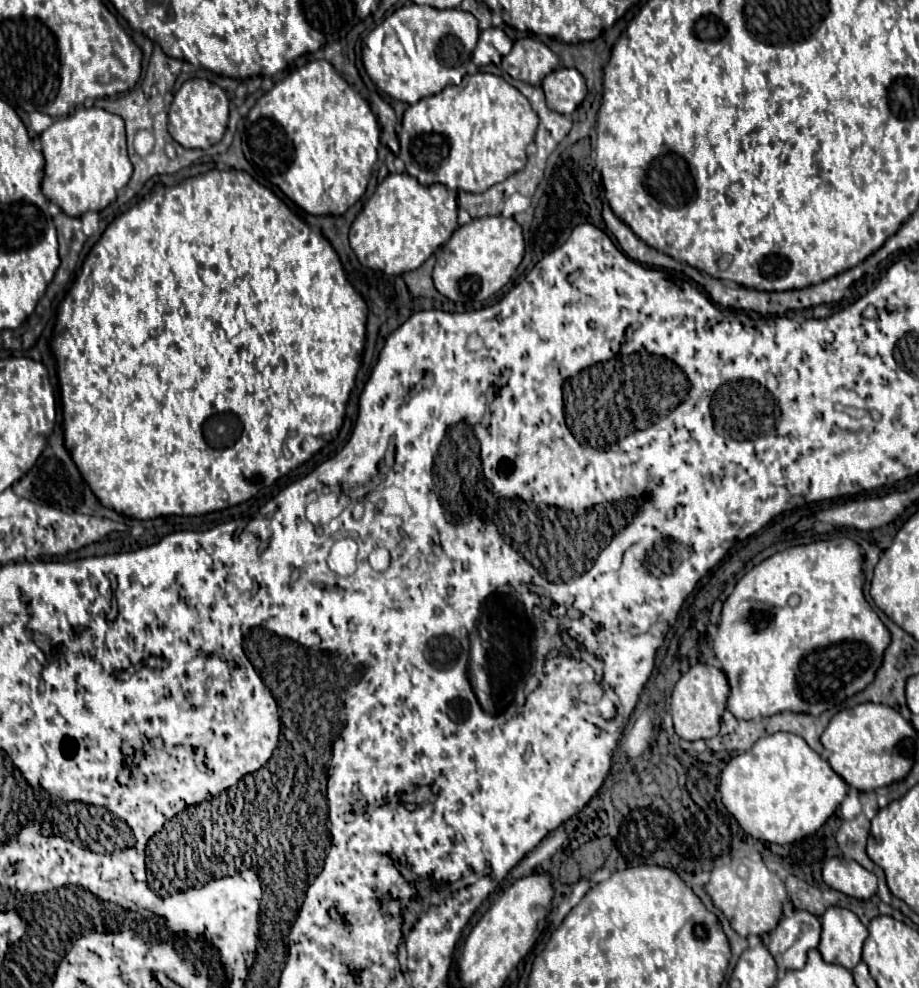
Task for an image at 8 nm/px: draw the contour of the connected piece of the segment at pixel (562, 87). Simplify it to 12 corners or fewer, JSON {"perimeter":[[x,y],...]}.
{"perimeter":[[559,67],[543,79],[549,109],[571,115],[587,87],[577,69]]}

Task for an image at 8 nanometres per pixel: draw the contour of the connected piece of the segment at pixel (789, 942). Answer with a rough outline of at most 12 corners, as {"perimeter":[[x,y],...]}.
{"perimeter":[[797,909],[771,931],[781,971],[805,967],[819,945],[821,921]]}

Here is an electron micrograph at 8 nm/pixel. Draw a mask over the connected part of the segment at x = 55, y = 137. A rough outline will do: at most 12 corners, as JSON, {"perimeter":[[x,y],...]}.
{"perimeter":[[79,109],[41,133],[43,195],[69,217],[131,179],[125,121]]}

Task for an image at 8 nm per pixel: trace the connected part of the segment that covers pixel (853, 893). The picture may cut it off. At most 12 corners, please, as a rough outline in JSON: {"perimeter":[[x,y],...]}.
{"perimeter":[[833,857],[823,881],[855,899],[877,893],[877,877],[853,859]]}

